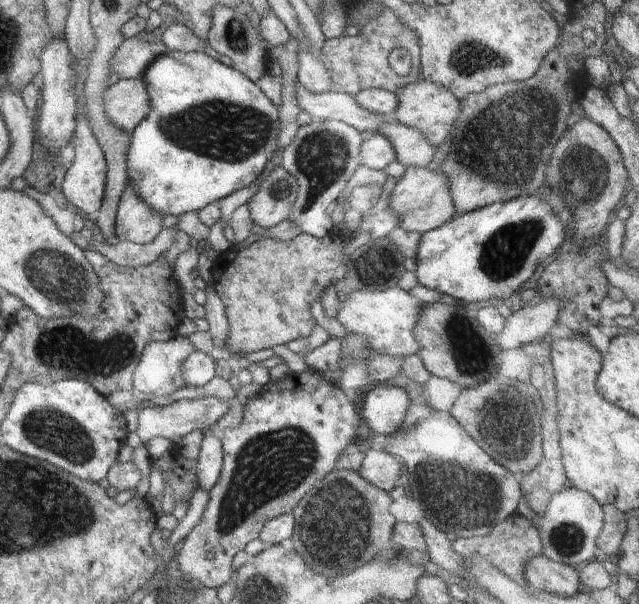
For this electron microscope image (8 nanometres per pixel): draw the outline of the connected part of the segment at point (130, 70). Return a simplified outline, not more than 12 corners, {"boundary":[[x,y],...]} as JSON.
{"boundary":[[164,22],[154,30],[154,45],[136,36],[123,41],[112,56],[112,73],[140,78],[166,54]]}

